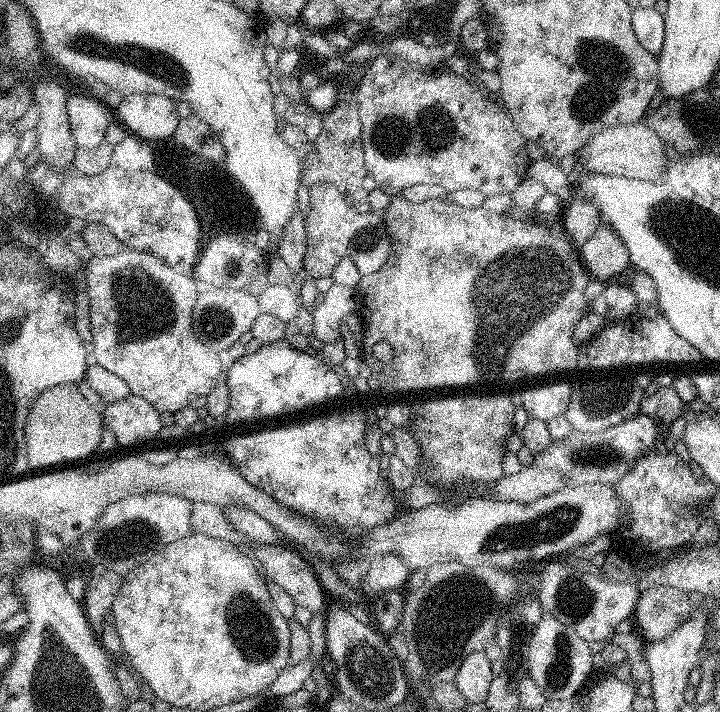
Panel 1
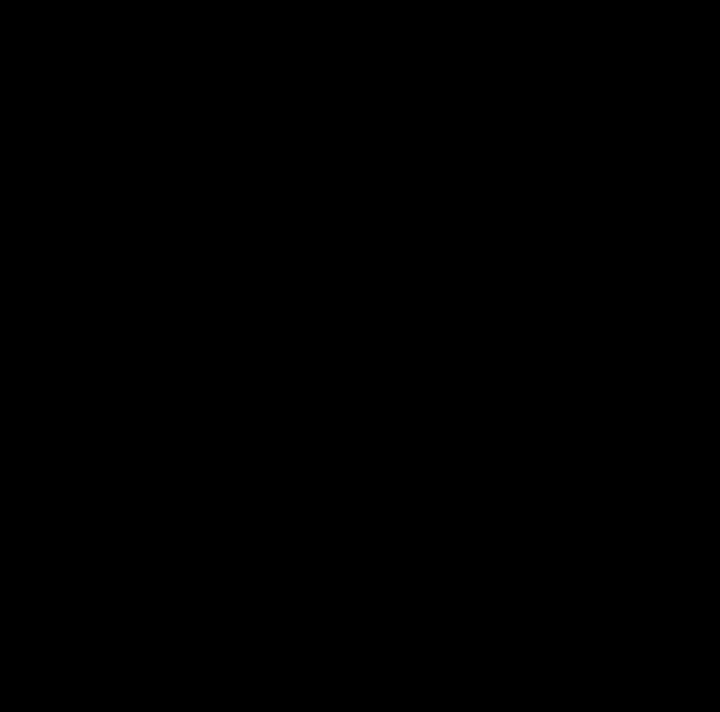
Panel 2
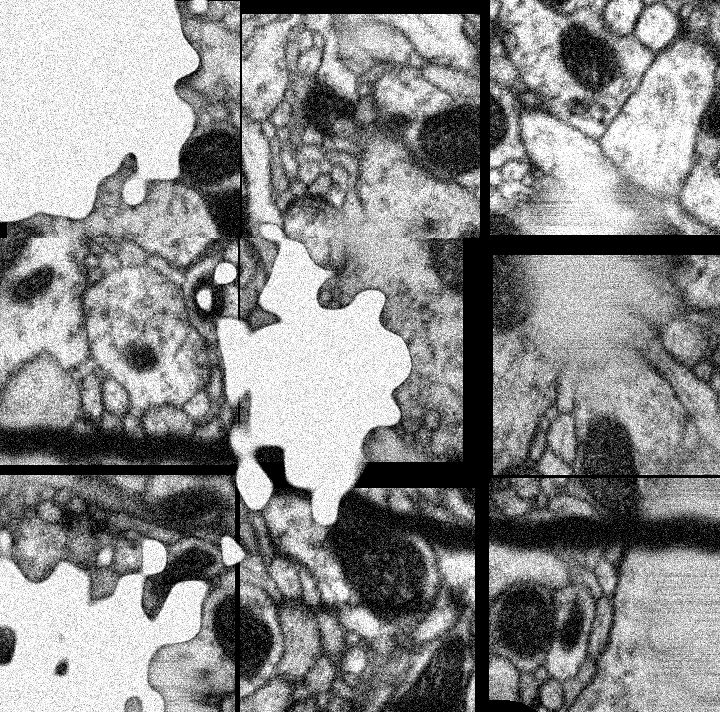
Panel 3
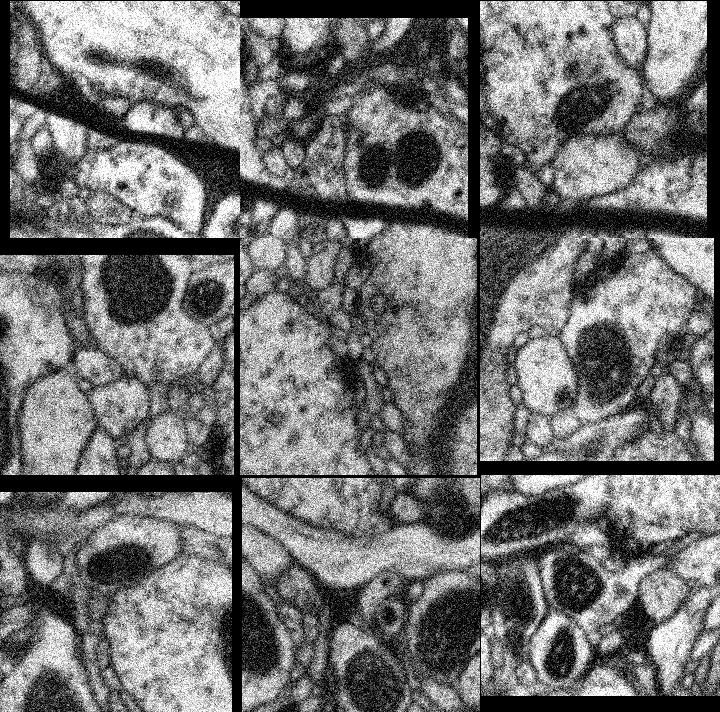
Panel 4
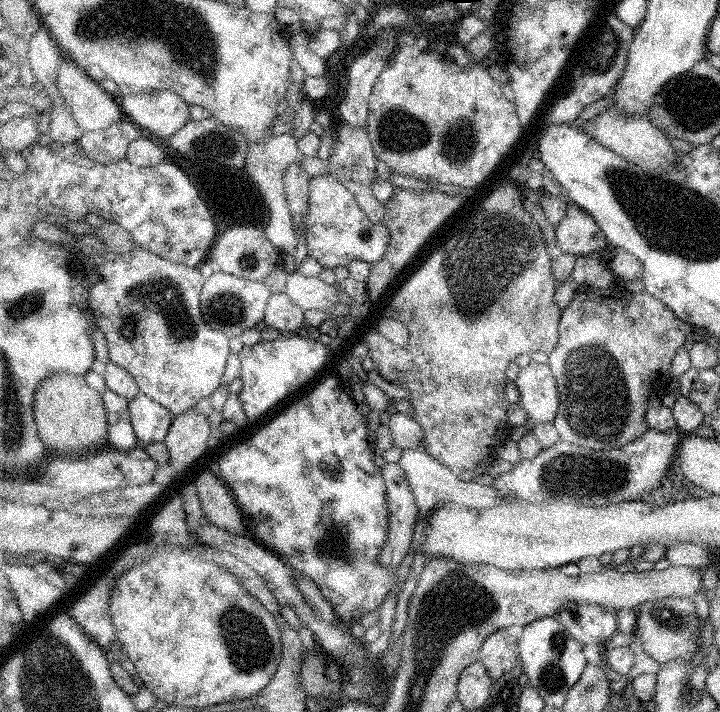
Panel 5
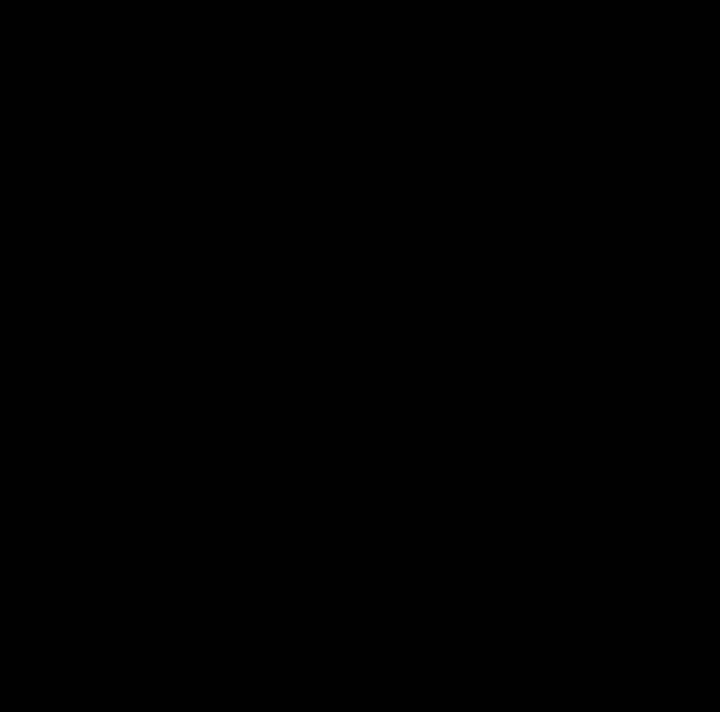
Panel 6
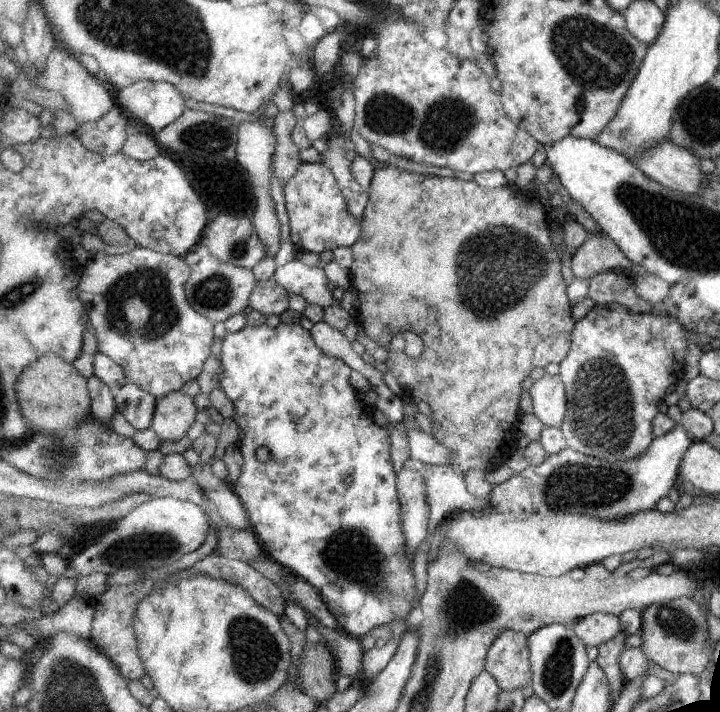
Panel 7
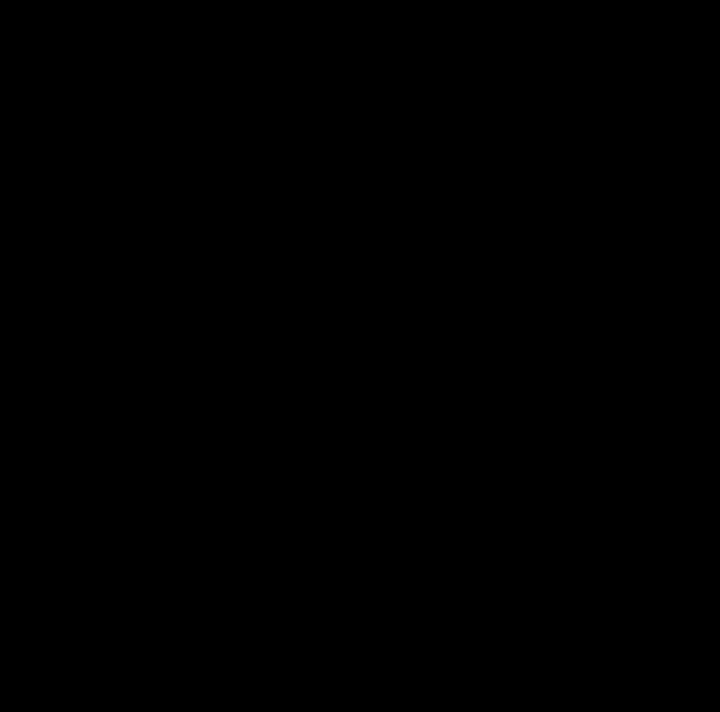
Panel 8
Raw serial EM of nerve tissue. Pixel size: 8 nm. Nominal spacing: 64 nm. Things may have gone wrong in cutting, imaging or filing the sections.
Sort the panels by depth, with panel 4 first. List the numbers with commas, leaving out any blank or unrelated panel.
4, 1, 5, 7, 3

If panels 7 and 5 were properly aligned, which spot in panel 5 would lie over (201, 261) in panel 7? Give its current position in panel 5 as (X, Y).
(214, 273)

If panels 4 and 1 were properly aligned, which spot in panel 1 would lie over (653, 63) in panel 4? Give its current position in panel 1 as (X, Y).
(671, 52)

